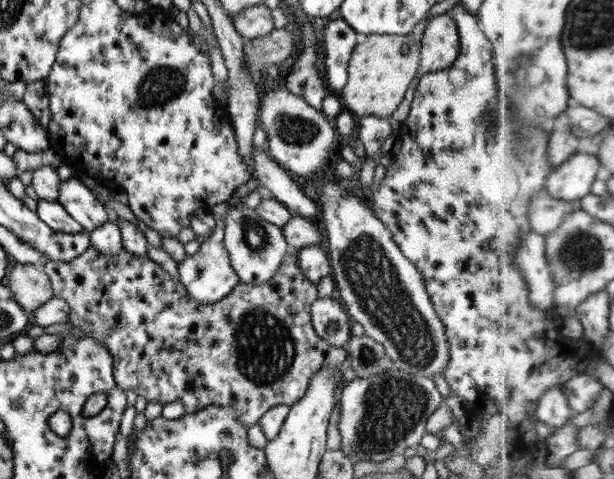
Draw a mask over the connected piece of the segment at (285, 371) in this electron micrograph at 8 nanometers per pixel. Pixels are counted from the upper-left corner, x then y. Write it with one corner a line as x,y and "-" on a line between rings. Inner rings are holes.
93,247
88,248
84,253
75,257
72,261
48,260
44,264
44,271
48,274
53,295
64,299
70,308
69,322
79,327
81,333
100,342
112,354
114,363
114,379
120,389
126,391
133,389
137,395
141,395
150,401
160,401
163,406
172,401
181,401
185,407
185,413
194,413
195,411
204,409
209,405
219,405
222,407
229,406
234,408
237,418
247,427
254,425
259,419
273,407
277,405
294,405
304,397
312,378
320,372
320,370
328,370
333,375
335,383
343,387
346,384
342,370
345,368
347,360
347,352
343,347
331,346
322,337
318,337
311,322
312,304
319,298
318,290
315,283
308,281
303,274
297,262
297,251
299,248
291,247
287,250
283,262
279,265
278,271
274,277
264,283
242,283
226,294
220,301
210,305
196,303
189,295
187,290
179,281
176,281
166,272
158,263
151,260
146,255
136,255
127,250
120,250
118,253
104,254
100,253

